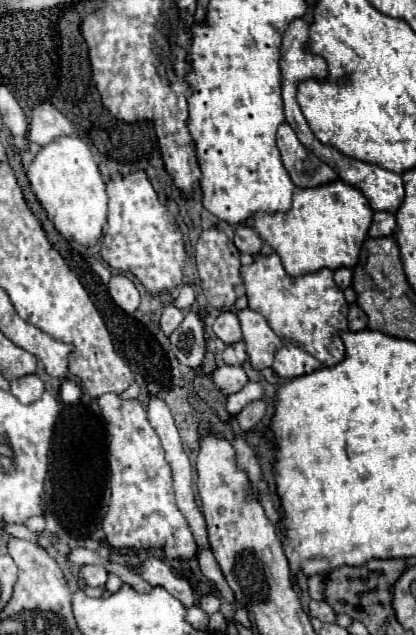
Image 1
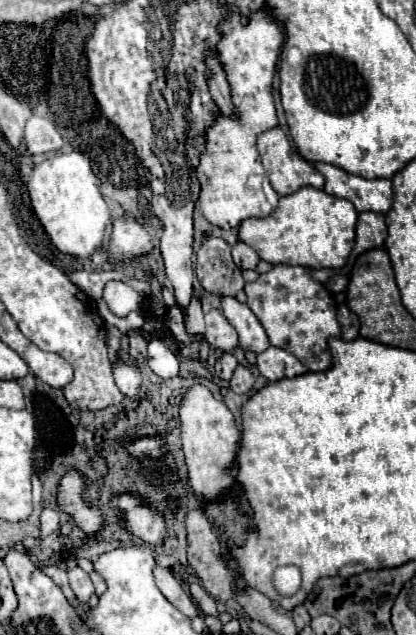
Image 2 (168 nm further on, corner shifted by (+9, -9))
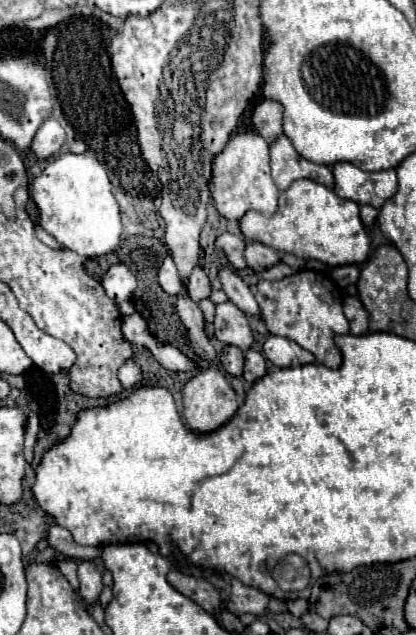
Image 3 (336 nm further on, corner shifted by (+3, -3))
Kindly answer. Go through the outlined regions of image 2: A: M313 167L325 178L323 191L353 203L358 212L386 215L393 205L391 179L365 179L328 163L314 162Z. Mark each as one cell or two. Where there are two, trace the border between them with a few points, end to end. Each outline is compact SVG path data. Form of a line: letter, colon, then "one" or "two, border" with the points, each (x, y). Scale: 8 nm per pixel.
A: one

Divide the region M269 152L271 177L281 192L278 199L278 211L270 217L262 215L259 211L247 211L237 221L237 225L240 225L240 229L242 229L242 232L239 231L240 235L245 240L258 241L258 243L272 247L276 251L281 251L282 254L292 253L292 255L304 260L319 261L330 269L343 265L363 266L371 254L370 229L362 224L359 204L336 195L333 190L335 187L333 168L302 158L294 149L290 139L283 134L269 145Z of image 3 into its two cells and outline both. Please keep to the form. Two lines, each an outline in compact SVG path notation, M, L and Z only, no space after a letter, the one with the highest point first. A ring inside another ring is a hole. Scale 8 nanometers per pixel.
M279 135L269 145L271 177L280 192L288 189L298 179L312 179L329 189L335 187L333 168L312 163L301 157L286 135Z
M298 179L282 191L274 215L267 217L259 211L247 211L237 225L245 240L258 241L282 254L292 253L304 260L319 261L330 269L343 265L363 266L371 254L370 229L362 224L359 204L338 197L333 189L312 179Z

